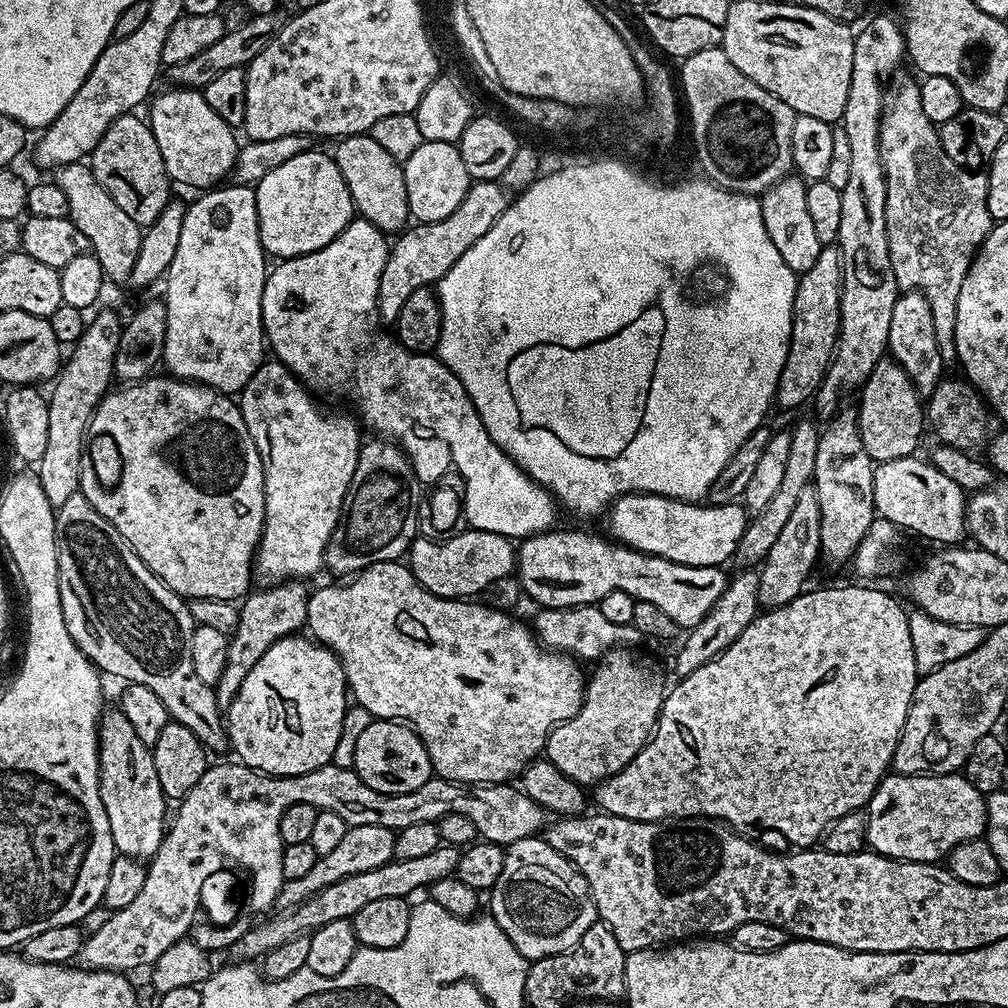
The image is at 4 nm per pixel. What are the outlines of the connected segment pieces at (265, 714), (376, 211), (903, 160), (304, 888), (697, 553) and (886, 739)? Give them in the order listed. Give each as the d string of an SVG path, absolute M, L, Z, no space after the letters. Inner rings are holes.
M307 635L287 636L274 642L274 646L254 662L254 670L246 674L242 690L238 690L234 702L226 709L231 751L240 755L237 756L239 763L270 776L297 776L318 770L322 765L332 763L334 746L338 746L342 722L349 707L348 679L336 653Z
M371 134L346 136L335 141L334 159L352 195L355 211L385 234L399 234L409 227L408 199L404 181L404 165L390 158Z
M897 75L891 81L884 98L884 110L880 113L880 161L886 174L886 238L890 246L890 266L894 270L897 289L921 292L926 298L926 302L930 302L930 310L934 318L934 334L938 338L940 353L945 362L952 362L956 360L954 322L958 318L958 290L962 290L962 282L970 270L972 259L976 257L976 251L984 243L988 233L992 231L994 223L988 209L988 178L983 171L963 168L948 157L946 150L942 150L942 142L940 141L937 125L932 124L930 118L926 118L926 113L922 110L919 83L915 79L912 81L908 76L899 76Z
M350 826L346 834L342 834L342 842L338 842L338 847L330 850L330 854L317 856L314 867L305 874L304 877L297 880L285 880L280 888L278 904L281 909L291 910L296 905L301 904L306 898L310 898L318 890L330 886L334 882L342 882L342 878L350 878L350 874L363 874L366 870L378 870L386 862L390 862L396 854L397 833L391 832L386 826Z
M632 492L629 496L618 497L612 501L607 516L607 535L613 541L633 548L635 552L661 556L663 560L695 568L727 565L727 560L735 557L744 527L750 519L749 513L736 502L705 506L700 502L671 500L668 496L651 496L648 492ZM639 504L644 504L644 509L636 508Z
M816 588L805 590L789 604L761 611L738 634L738 638L722 654L706 666L698 666L694 674L679 677L676 685L667 689L659 720L648 743L624 769L595 785L597 809L607 815L631 820L670 820L689 816L706 816L709 820L722 820L736 830L748 830L755 824L773 828L789 840L789 845L804 850L821 839L828 825L851 812L859 812L867 805L886 773L891 769L900 729L906 722L912 695L916 689L918 673L915 666L914 647L911 641L909 613L888 592L880 588Z

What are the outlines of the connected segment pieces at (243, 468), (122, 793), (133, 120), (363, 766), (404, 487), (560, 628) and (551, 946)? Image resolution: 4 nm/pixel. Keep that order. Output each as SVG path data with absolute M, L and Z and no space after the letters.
M153 375L151 378L139 382L129 383L127 386L120 386L115 390L109 391L101 400L99 406L94 410L94 414L88 423L88 429L84 435L84 445L82 446L82 462L80 463L80 491L79 495L86 498L86 502L90 502L90 506L94 506L94 510L98 510L98 514L102 514L102 518L109 520L114 526L114 530L118 530L122 534L122 538L126 538L126 542L134 550L134 554L138 554L138 558L142 558L142 562L146 562L146 566L151 572L161 580L170 590L174 590L179 596L188 600L194 598L218 598L219 600L239 601L253 587L252 576L254 577L254 561L256 559L256 549L260 546L260 536L264 532L264 467L262 466L262 458L258 454L258 446L254 442L254 438L250 438L250 430L246 430L246 422L240 413L240 405L231 395L216 392L213 388L206 384L194 384L169 378L167 375Z
M118 710L105 711L98 721L100 737L100 793L102 806L106 806L106 818L110 818L110 834L114 838L117 853L131 856L141 862L147 861L158 850L164 841L166 821L170 816L169 801L162 790L162 782L158 782L158 770L154 770L154 758L149 745L134 734L134 726L126 719L126 714Z
M136 114L120 116L102 134L98 146L92 151L90 167L94 178L118 202L118 206L125 214L130 214L134 222L147 226L162 214L167 206L170 193L168 171L162 162L162 150L158 150L158 142L152 133L152 125L147 119L136 117Z
M373 719L370 726L358 738L358 750L354 750L352 768L360 775L362 782L370 786L370 790L378 790L382 794L410 794L410 790L418 790L422 782L433 779L432 763L426 754L426 746L420 737L412 731L407 723L395 720Z
M387 438L361 443L358 466L348 487L340 523L324 552L327 571L355 574L371 564L400 560L418 535L416 515L422 512L422 482L399 444Z
M599 606L540 608L537 613L534 631L541 645L556 653L571 654L580 662L596 662L614 647L635 646L642 640L639 630L632 623L614 626L614 622L603 616Z
M539 835L507 845L502 874L490 896L491 919L529 962L572 948L598 920L586 878Z

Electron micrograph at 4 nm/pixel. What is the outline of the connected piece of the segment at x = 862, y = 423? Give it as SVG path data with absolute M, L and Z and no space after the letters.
M885 358L870 370L866 382L859 389L858 426L862 434L862 446L874 462L911 457L920 444L920 435L926 432L926 408L921 393L916 391L906 370L896 360Z

